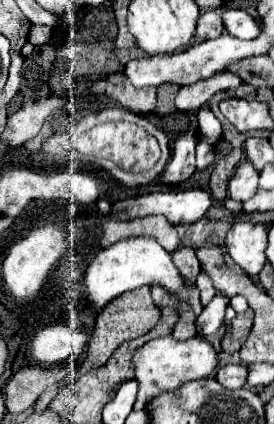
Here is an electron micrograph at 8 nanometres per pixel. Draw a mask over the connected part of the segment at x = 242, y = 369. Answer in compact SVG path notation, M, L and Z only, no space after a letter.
M226 365L226 367L220 367L216 373L216 379L226 389L242 389L246 385L246 377L248 377L246 365Z

